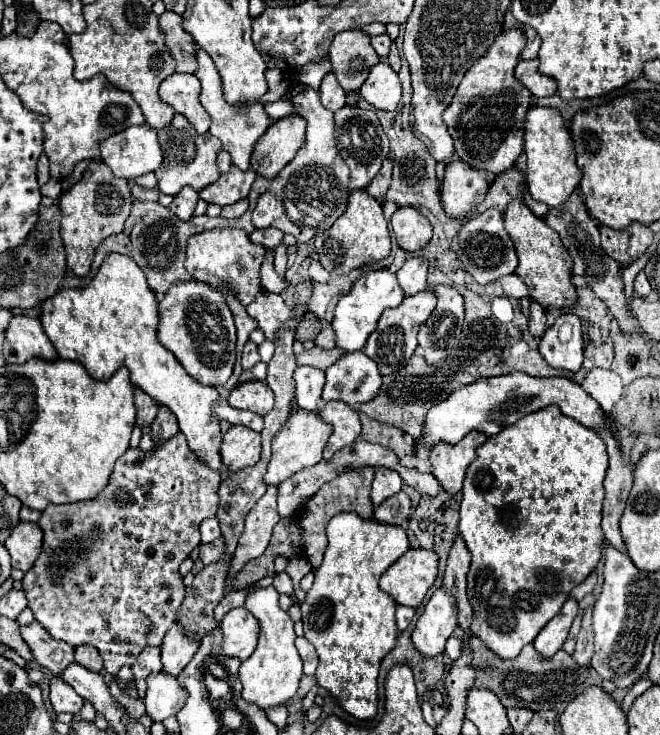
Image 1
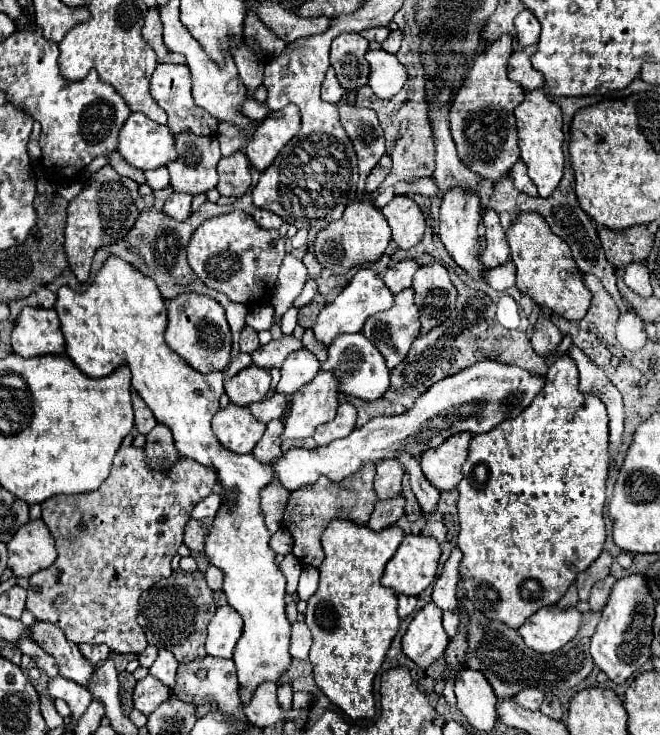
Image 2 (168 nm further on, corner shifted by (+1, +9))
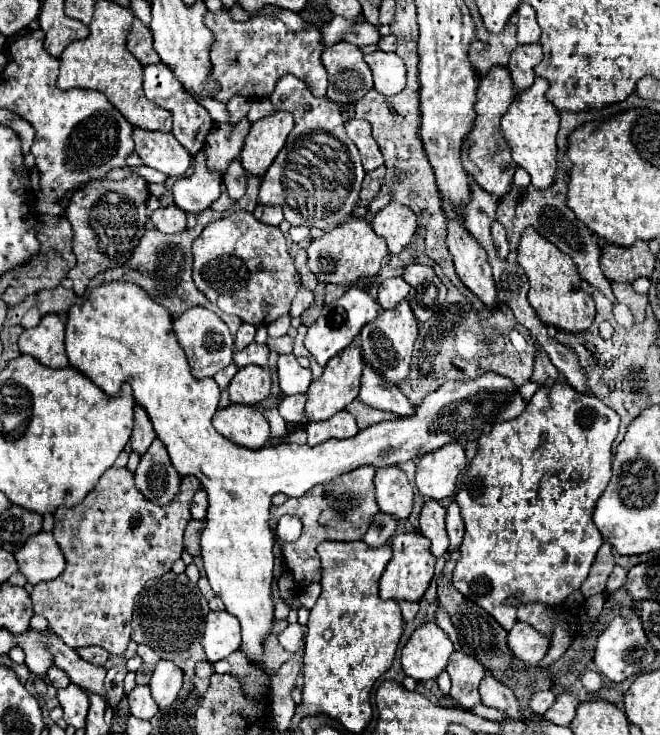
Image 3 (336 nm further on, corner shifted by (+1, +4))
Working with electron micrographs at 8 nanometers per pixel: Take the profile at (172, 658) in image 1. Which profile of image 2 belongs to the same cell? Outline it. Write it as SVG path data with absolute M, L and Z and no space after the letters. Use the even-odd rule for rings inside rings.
M159 649L159 657L157 657L157 661L151 665L149 675L155 677L157 681L161 681L163 685L167 685L169 689L173 689L177 667L179 667L179 661L173 657L173 653L169 653L167 649Z

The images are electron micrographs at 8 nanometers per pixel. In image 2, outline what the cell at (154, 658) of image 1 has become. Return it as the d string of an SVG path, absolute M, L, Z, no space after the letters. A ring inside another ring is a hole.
M145 647L141 653L139 653L139 663L143 665L143 667L151 667L153 665L153 661L157 659L157 647Z

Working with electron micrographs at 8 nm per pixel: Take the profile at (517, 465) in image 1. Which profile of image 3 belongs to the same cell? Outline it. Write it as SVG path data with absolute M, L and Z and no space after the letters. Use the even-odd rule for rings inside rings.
M555 382L551 388L539 388L533 396L533 400L529 400L529 406L523 414L519 414L517 418L509 420L509 422L501 422L497 426L493 426L493 430L489 434L485 434L485 438L479 438L479 446L477 446L477 454L473 456L473 460L469 462L469 470L463 478L461 490L457 494L457 504L461 508L461 516L465 522L465 536L463 536L463 544L461 544L461 558L453 570L453 586L467 598L471 598L475 604L479 604L483 610L487 610L505 630L511 630L517 622L517 608L521 604L529 604L529 602L543 602L547 606L559 606L563 604L563 600L579 590L581 582L587 578L589 568L595 560L597 550L603 544L603 536L597 530L595 522L593 522L593 510L597 500L601 498L601 494L607 488L607 482L611 478L611 444L617 436L619 430L619 418L617 414L605 406L605 404L596 396L580 393L573 390L573 387L565 382ZM583 412L589 412L593 418L581 420L579 416Z

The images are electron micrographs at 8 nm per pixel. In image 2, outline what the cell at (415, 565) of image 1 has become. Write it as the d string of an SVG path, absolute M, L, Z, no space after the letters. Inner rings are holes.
M405 535L395 555L389 559L385 573L381 577L381 585L393 589L397 595L419 595L423 589L427 589L435 575L437 575L437 561L441 555L441 547L433 537L427 535Z

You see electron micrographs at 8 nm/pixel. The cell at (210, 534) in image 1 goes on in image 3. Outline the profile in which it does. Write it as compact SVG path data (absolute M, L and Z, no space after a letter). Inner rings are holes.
M199 490L199 492L193 496L191 516L193 516L195 520L205 520L205 516L207 516L207 492L205 492L205 490Z

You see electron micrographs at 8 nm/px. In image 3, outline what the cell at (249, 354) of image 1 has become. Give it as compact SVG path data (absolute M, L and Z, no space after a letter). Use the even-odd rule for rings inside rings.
M243 324L235 336L235 346L237 350L245 350L253 340L255 340L255 326L253 324Z

